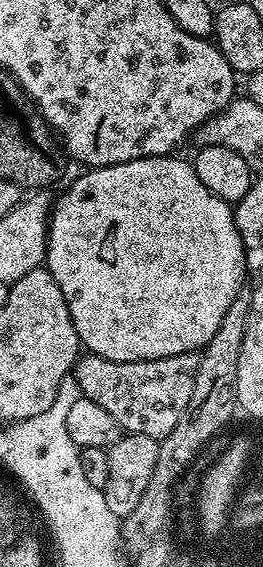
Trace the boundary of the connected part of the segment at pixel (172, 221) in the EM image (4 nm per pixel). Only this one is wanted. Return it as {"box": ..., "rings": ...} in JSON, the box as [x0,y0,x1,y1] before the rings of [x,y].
{"box":[47,156,247,362],"rings":[[[181,156],[140,158],[123,164],[86,169],[81,172],[85,174],[79,175],[62,192],[61,199],[52,203],[47,268],[67,300],[67,308],[71,312],[71,320],[75,324],[75,332],[82,347],[90,354],[98,354],[101,358],[116,362],[141,362],[145,358],[166,358],[200,351],[211,340],[211,336],[215,336],[223,316],[227,316],[227,308],[231,308],[231,300],[235,300],[235,296],[243,288],[244,282],[241,281],[245,278],[247,249],[236,230],[234,207],[207,189],[186,159],[184,162],[177,157]]]}

